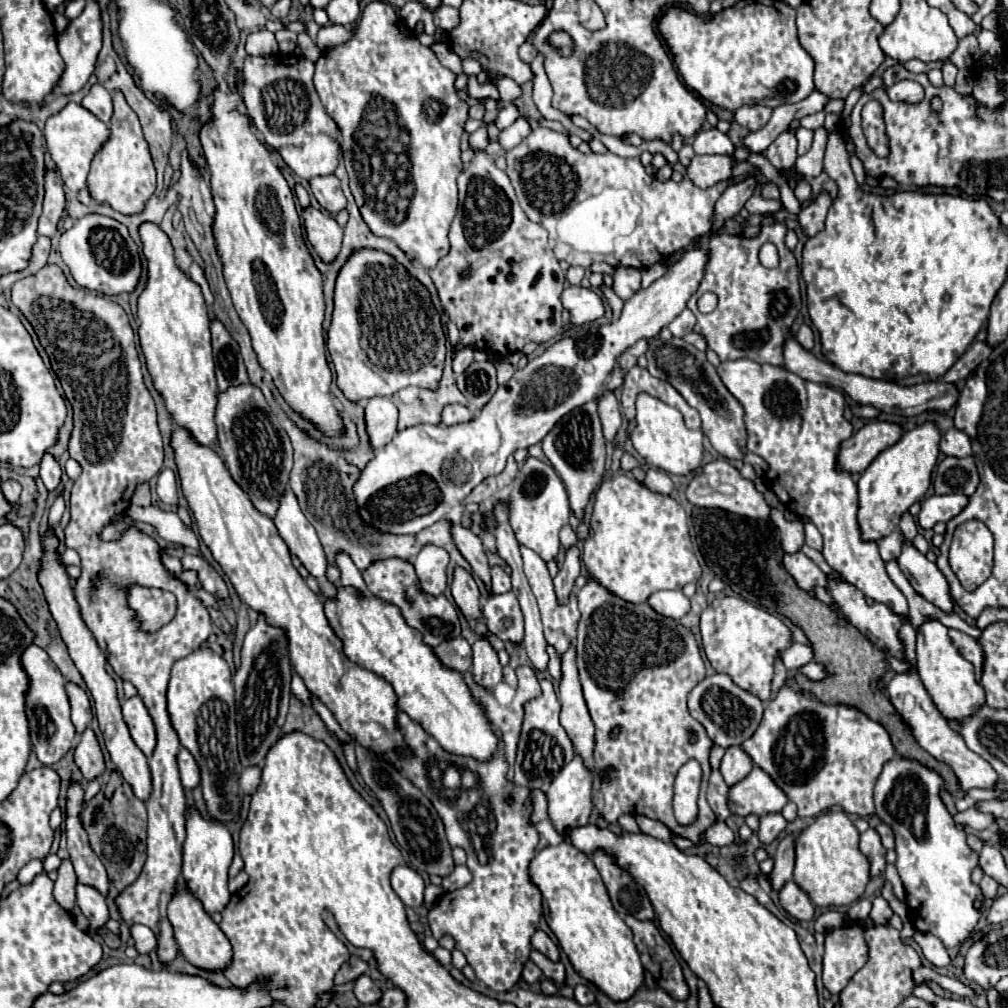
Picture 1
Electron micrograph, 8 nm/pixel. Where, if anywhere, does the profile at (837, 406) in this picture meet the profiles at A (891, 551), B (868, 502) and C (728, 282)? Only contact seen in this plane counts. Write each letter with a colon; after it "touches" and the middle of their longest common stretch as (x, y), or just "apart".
A: touches (879, 554)
B: touches (857, 520)
C: touches (755, 361)

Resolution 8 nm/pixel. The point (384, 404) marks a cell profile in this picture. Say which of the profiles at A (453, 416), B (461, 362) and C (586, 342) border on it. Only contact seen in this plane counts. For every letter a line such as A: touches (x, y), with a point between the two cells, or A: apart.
A: apart
B: apart
C: touches (386, 444)

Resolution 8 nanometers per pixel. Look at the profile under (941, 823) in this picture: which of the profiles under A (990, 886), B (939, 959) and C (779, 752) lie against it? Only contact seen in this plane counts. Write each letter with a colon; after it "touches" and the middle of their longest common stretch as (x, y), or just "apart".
A: touches (981, 890)
B: touches (934, 936)
C: touches (876, 781)

